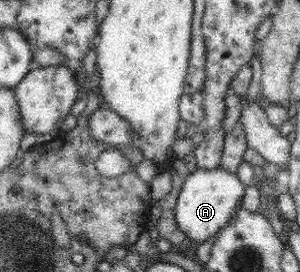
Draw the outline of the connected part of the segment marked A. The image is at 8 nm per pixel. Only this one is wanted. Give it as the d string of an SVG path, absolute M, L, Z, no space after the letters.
M220 167L215 170L198 168L183 182L174 208L176 225L187 238L202 243L227 226L235 211L242 206L245 188L246 185L237 178L235 172L229 172Z

